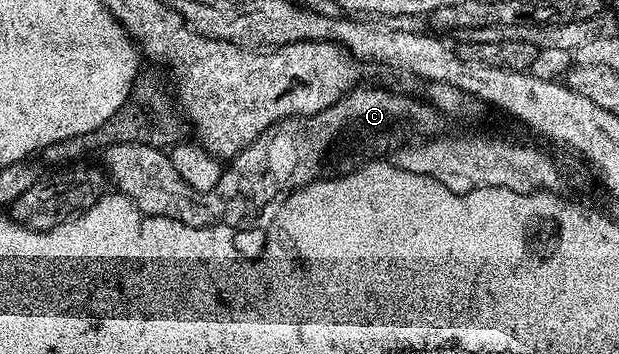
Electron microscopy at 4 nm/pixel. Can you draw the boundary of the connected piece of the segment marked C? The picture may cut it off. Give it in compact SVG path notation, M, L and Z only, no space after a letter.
M357 85L349 95L344 95L337 103L330 105L330 109L326 109L322 113L284 119L281 123L277 123L263 141L252 143L246 149L239 151L233 159L227 160L215 193L190 189L190 185L186 185L186 181L182 181L178 169L174 169L168 151L150 145L119 143L105 147L102 152L102 158L104 158L102 167L111 186L113 183L116 186L113 188L119 194L126 196L143 215L166 217L184 223L187 227L206 227L214 221L214 213L221 208L223 199L243 197L243 199L252 201L254 206L267 208L272 205L270 203L274 202L273 204L275 204L281 197L287 196L299 187L315 183L317 179L347 175L348 172L356 170L365 161L387 156L409 138L408 127L414 126L416 122L420 122L424 127L431 125L434 111L427 102L421 101L419 98L417 98L418 100L411 99L408 95L399 95L396 91L387 91L384 87L364 86Z

